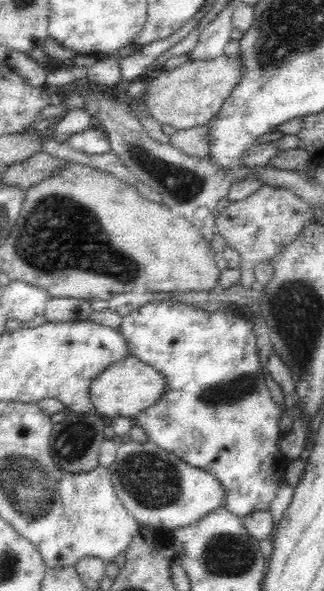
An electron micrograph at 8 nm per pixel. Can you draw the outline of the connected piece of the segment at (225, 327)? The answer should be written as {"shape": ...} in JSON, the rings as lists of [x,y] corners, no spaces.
{"shape":[[[154,300],[154,302],[148,302],[148,304],[144,304],[144,306],[136,308],[136,310],[128,312],[126,316],[123,316],[119,329],[124,334],[124,337],[128,339],[130,355],[134,355],[140,361],[156,368],[156,371],[164,373],[164,379],[166,379],[166,388],[164,388],[164,394],[160,396],[160,400],[156,400],[156,404],[152,404],[152,406],[144,409],[143,412],[134,417],[136,425],[142,427],[148,433],[148,441],[152,441],[152,443],[156,443],[156,445],[165,451],[180,457],[180,459],[192,465],[192,467],[210,471],[212,475],[216,476],[216,479],[224,485],[224,491],[226,491],[224,508],[228,509],[232,514],[242,518],[247,514],[259,510],[270,511],[270,504],[272,504],[272,500],[276,497],[276,492],[278,492],[280,484],[282,484],[288,459],[278,446],[278,439],[282,434],[278,428],[278,423],[283,413],[281,408],[272,400],[268,387],[266,387],[258,358],[253,324],[244,318],[240,310],[232,310],[232,312],[208,312],[207,309],[196,308],[191,304],[184,304],[183,302],[172,302],[171,300],[160,302],[159,300]]]}

